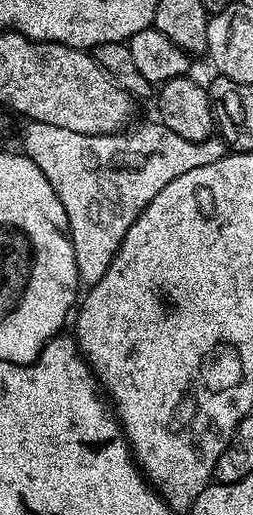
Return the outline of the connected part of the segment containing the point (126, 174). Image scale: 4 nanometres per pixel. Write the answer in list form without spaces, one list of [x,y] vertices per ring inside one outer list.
[[[152,120],[148,126],[139,126],[136,130],[127,128],[118,134],[69,132],[44,122],[28,121],[26,125],[27,131],[23,134],[23,146],[21,146],[22,153],[42,168],[51,185],[55,187],[55,193],[59,195],[67,213],[67,228],[77,260],[79,280],[87,288],[96,286],[101,276],[109,272],[115,254],[121,248],[129,228],[137,220],[139,213],[150,204],[153,196],[157,196],[157,192],[165,188],[165,184],[189,172],[189,168],[217,164],[217,160],[221,160],[229,152],[222,138],[218,136],[200,142],[185,140],[185,136],[169,132],[169,128],[165,128],[155,120]]]

